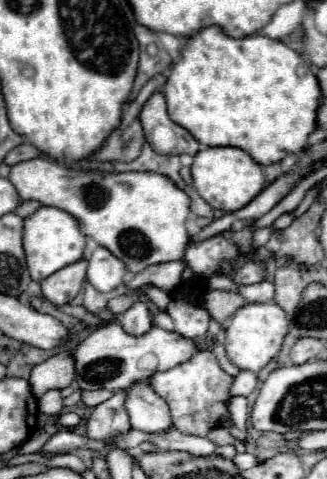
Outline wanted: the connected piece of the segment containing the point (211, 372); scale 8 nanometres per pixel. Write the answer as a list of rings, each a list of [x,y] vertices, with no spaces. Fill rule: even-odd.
[[[208,349],[208,351],[196,353],[186,363],[180,363],[162,373],[154,373],[150,379],[150,385],[154,387],[154,391],[158,391],[158,395],[162,395],[162,399],[166,399],[170,413],[172,413],[174,427],[180,433],[208,435],[212,429],[224,425],[226,419],[230,417],[228,403],[232,399],[232,393],[230,393],[232,381],[234,381],[234,377],[228,375],[218,365],[214,353]]]

